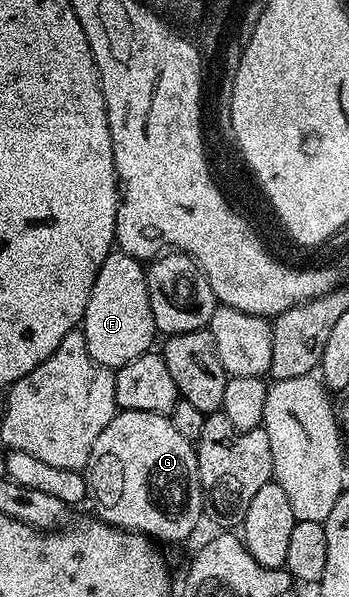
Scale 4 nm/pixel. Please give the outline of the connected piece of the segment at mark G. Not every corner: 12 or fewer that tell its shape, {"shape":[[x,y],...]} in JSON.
{"shape":[[121,410],[84,468],[96,517],[158,543],[203,522],[194,443]]}

